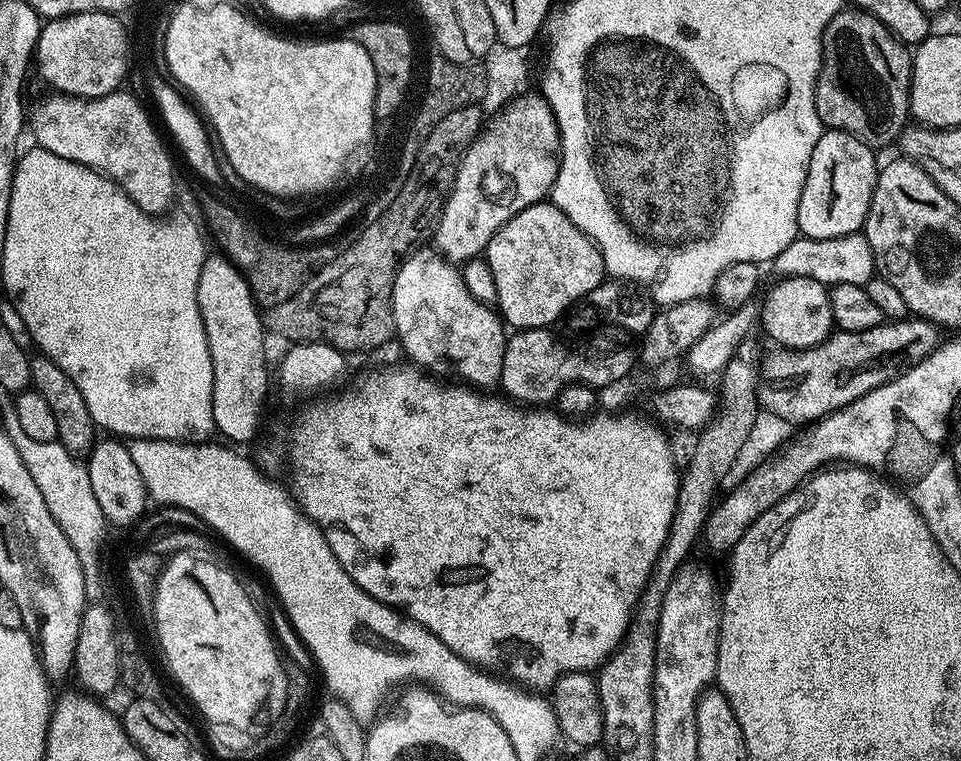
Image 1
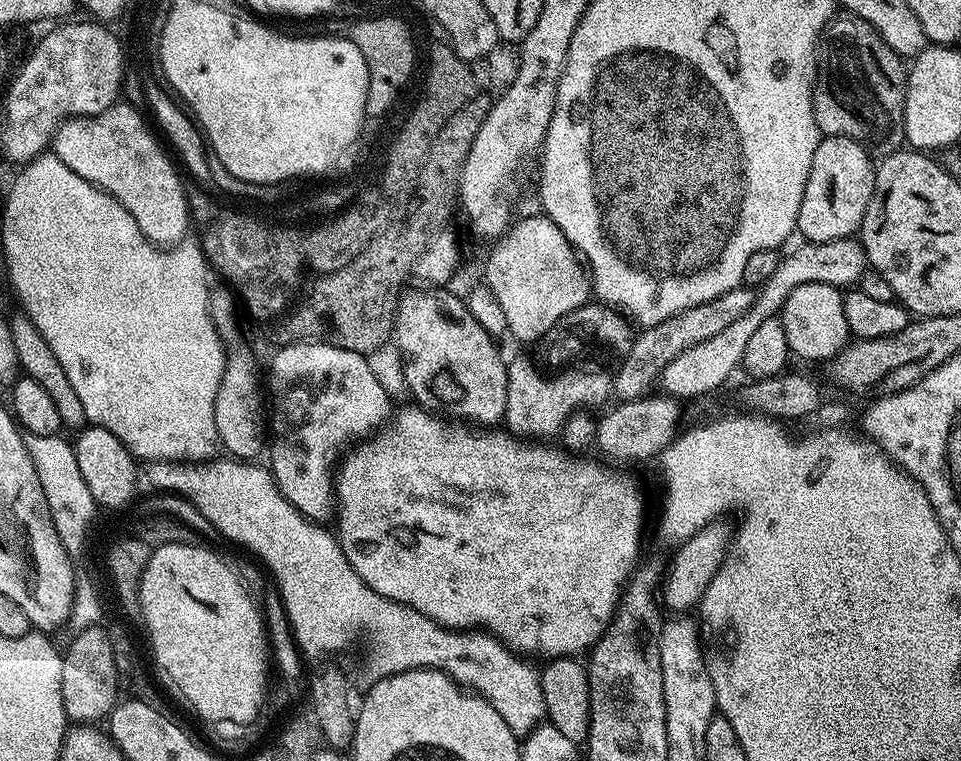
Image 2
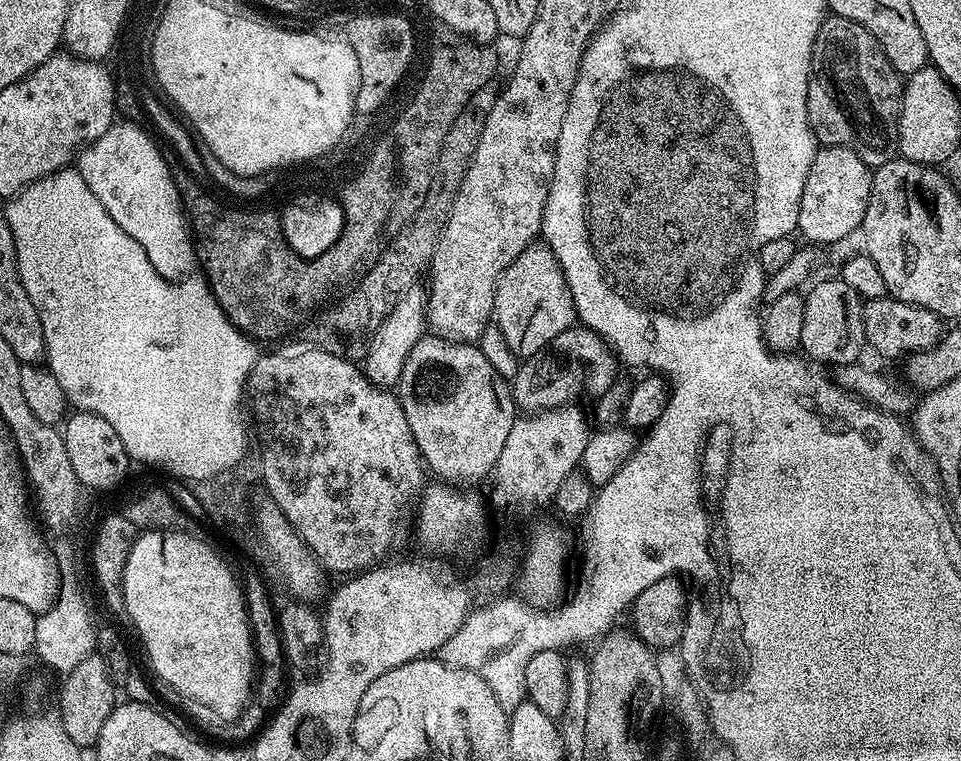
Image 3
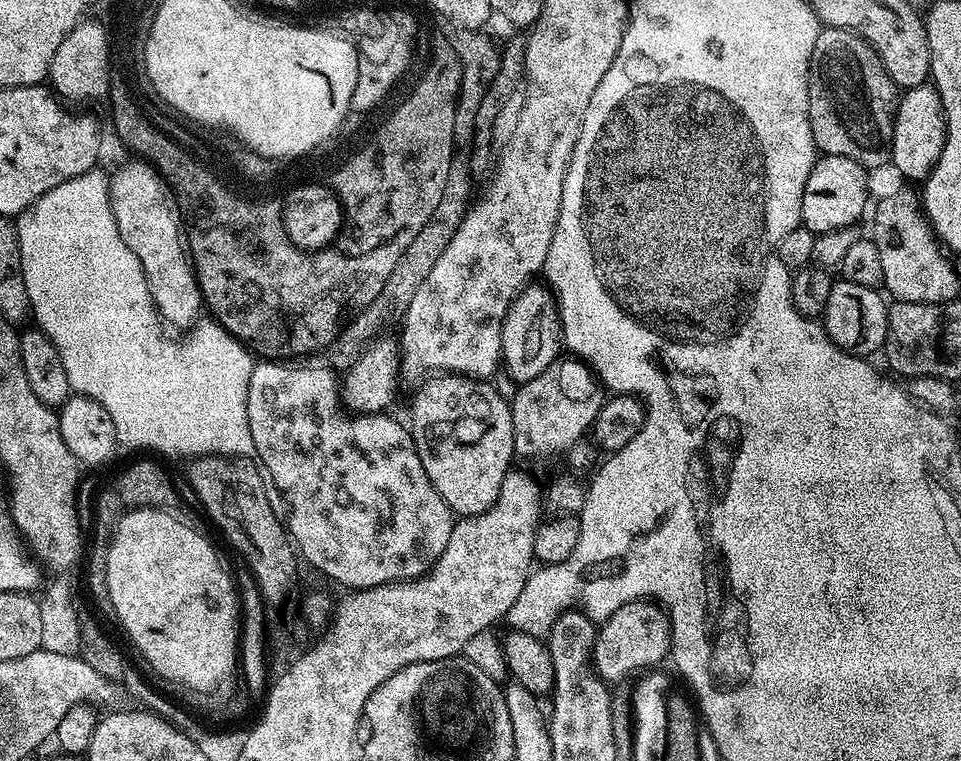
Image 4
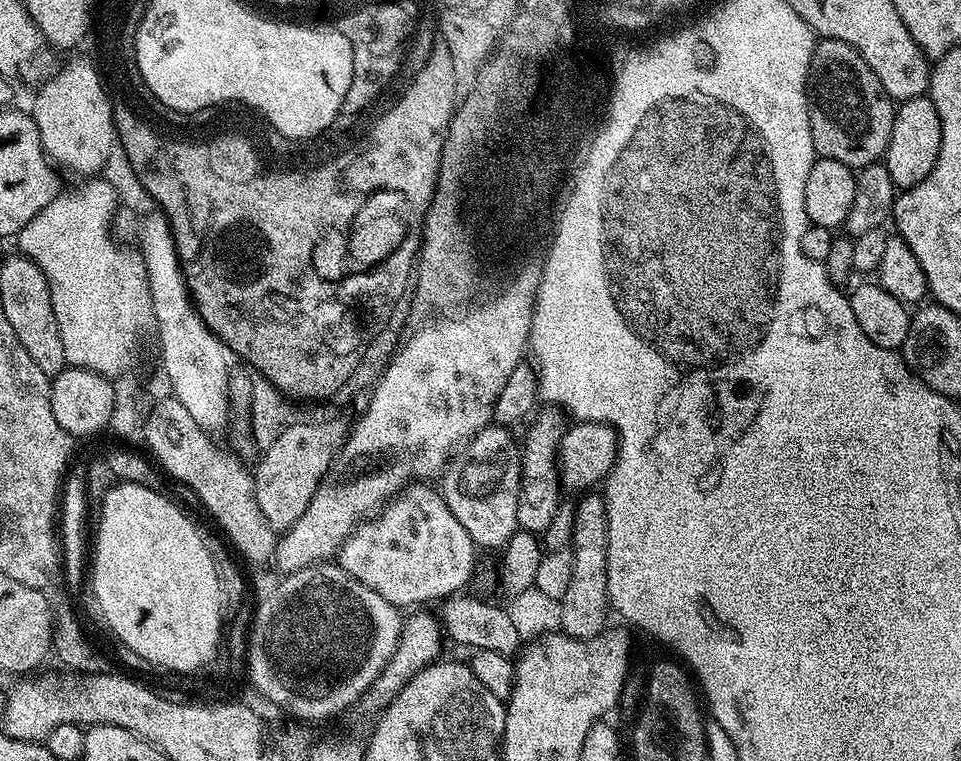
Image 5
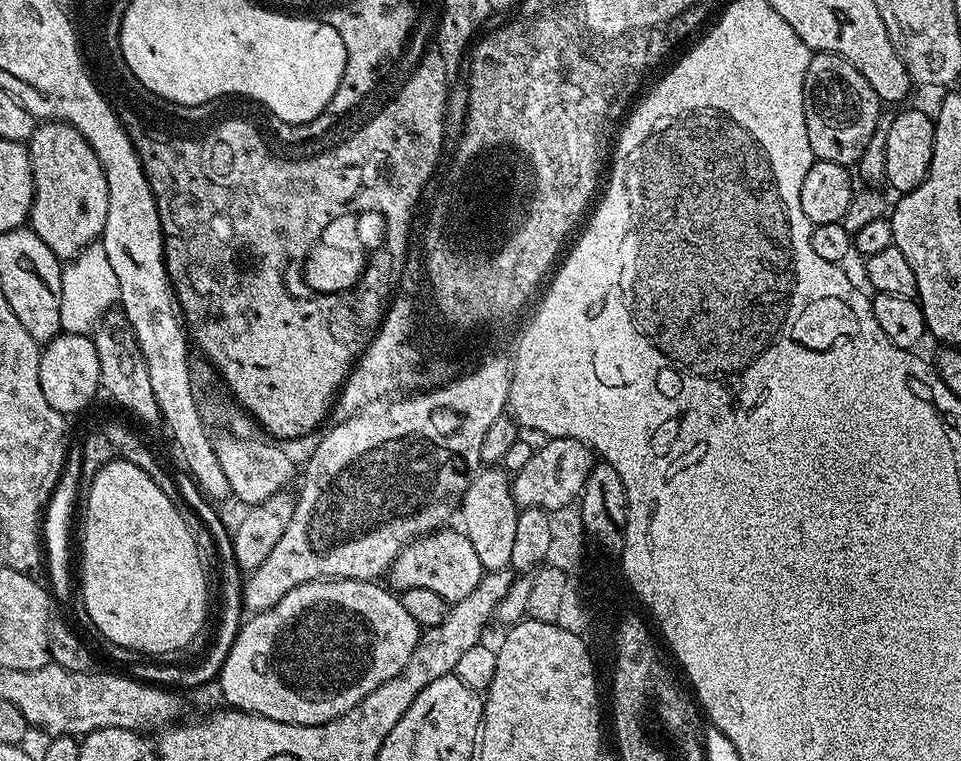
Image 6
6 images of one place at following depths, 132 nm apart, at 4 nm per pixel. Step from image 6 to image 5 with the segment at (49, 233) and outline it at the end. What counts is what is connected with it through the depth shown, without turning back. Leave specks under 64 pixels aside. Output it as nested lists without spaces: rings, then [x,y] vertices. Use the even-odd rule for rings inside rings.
[[[72,60],[64,69],[57,71],[55,75],[51,77],[46,83],[43,83],[39,88],[41,88],[40,93],[36,96],[36,101],[33,102],[32,108],[30,107],[30,115],[32,120],[38,126],[38,134],[40,135],[40,141],[44,147],[44,153],[48,155],[49,161],[53,165],[59,166],[65,173],[68,172],[77,172],[80,175],[80,178],[92,178],[97,174],[103,173],[100,172],[104,168],[104,163],[108,160],[108,155],[111,154],[112,148],[114,152],[114,145],[117,143],[116,138],[116,125],[112,123],[112,109],[114,107],[113,101],[110,99],[109,90],[102,83],[102,76],[100,78],[99,74],[96,73],[96,68],[88,60]]]

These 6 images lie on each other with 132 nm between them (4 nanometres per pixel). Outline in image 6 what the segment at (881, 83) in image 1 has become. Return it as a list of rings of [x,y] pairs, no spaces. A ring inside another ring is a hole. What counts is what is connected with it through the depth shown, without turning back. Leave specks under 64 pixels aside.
[[[813,52],[804,79],[804,117],[810,150],[816,160],[852,166],[862,158],[882,113],[882,102],[870,82],[833,52]]]

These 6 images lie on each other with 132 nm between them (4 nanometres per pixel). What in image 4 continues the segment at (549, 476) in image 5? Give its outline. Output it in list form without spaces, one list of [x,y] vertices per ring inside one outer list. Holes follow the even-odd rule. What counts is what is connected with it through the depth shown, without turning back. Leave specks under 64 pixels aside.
[[[567,359],[546,366],[538,378],[517,387],[516,397],[510,402],[517,457],[525,456],[528,460],[540,460],[543,456],[563,457],[568,448],[585,439],[598,418],[598,410],[603,406],[605,397],[596,396],[598,381],[592,369],[582,360]]]

